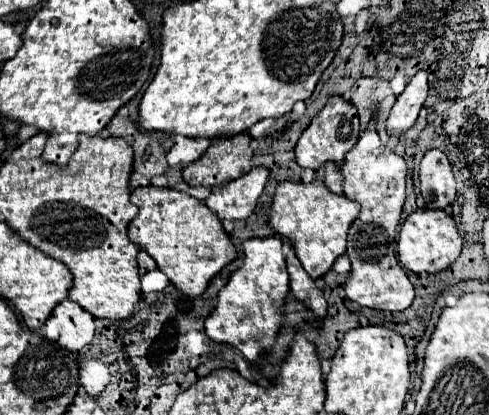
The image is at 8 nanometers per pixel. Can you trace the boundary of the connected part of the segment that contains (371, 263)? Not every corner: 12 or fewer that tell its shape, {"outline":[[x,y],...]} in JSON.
{"outline":[[374,120],[346,154],[346,296],[400,312],[414,286],[396,258],[406,162]]}

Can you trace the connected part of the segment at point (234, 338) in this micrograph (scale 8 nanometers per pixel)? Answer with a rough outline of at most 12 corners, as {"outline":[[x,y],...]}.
{"outline":[[250,238],[204,322],[256,366],[284,326],[282,240]]}

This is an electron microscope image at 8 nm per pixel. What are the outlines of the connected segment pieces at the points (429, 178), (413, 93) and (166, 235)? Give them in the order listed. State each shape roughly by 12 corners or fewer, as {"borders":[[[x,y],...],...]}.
{"borders":[[[444,152],[420,164],[424,204],[444,210],[456,200],[456,182]],[[420,70],[398,96],[388,116],[388,136],[402,136],[428,96]],[[133,189],[130,240],[182,294],[238,258],[190,194]]]}

